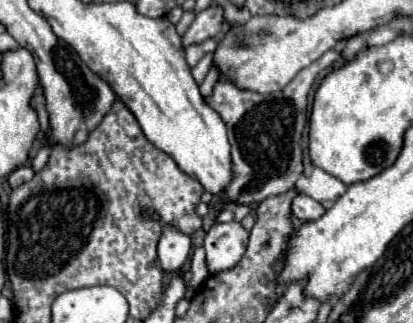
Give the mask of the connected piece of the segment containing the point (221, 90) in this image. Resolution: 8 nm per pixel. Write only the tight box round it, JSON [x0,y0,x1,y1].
[206,49,340,205]

